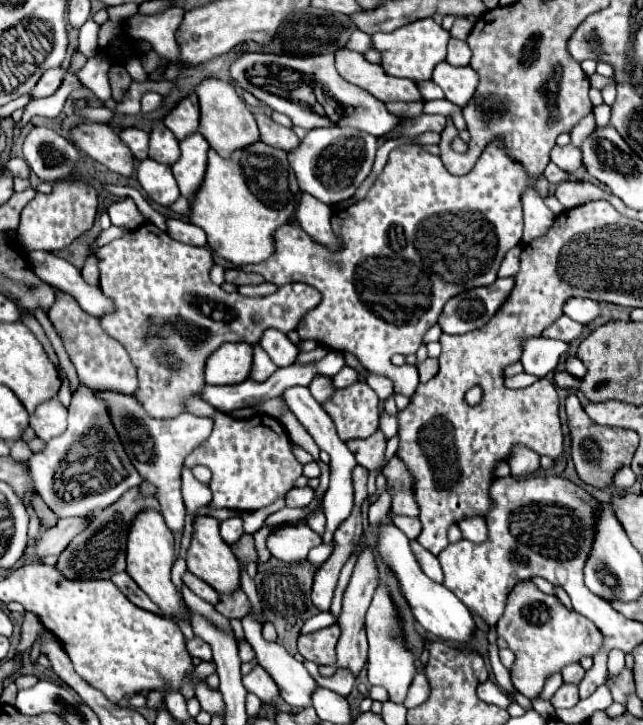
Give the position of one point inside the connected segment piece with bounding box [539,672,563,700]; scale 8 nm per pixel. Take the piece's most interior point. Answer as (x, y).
(554, 681)

